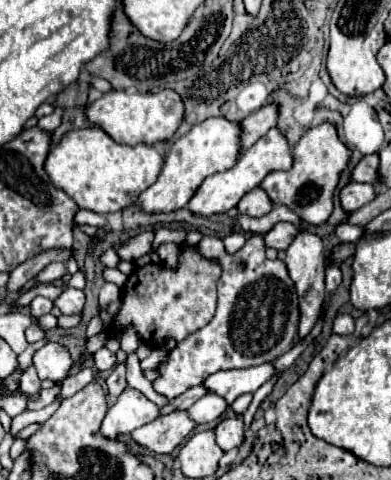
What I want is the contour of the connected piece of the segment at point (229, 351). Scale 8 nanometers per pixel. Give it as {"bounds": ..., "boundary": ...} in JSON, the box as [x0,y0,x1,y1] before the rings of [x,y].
{"bounds":[152,235,300,399],"boundary":[[[208,235],[198,243],[198,249],[208,259],[218,259],[222,263],[222,277],[218,281],[218,307],[212,321],[180,341],[172,351],[164,365],[160,365],[158,373],[160,379],[156,379],[152,385],[156,393],[174,399],[188,391],[194,385],[200,385],[208,375],[216,371],[226,369],[248,369],[260,363],[272,363],[286,351],[290,351],[298,341],[298,323],[300,323],[300,299],[296,293],[296,285],[292,283],[292,277],[288,275],[288,267],[284,261],[274,259],[270,261],[266,257],[264,237],[262,235],[248,235],[244,247],[240,247],[236,253],[226,253],[224,241],[220,237]]]}

